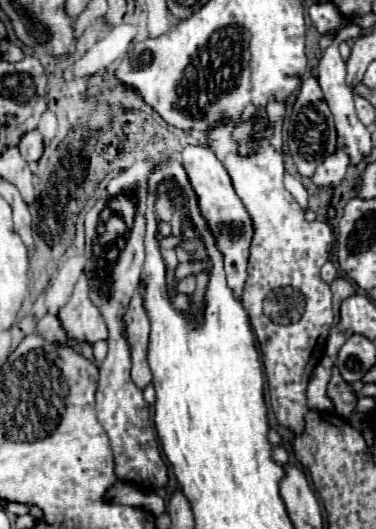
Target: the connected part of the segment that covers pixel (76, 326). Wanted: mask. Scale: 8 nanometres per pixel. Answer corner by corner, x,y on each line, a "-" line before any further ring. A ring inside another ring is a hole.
80,274
74,292
64,308
58,312
58,320
68,338
78,344
94,344
98,340
108,340
108,328
100,310
92,304
88,296
88,276

